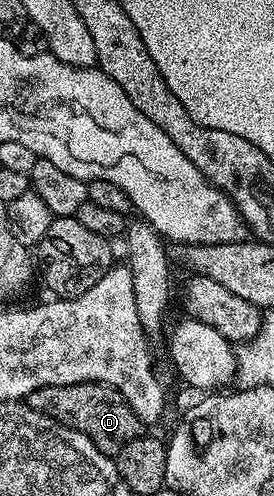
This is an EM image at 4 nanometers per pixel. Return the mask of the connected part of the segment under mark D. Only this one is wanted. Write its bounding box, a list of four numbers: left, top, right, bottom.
[27,380,143,457]

